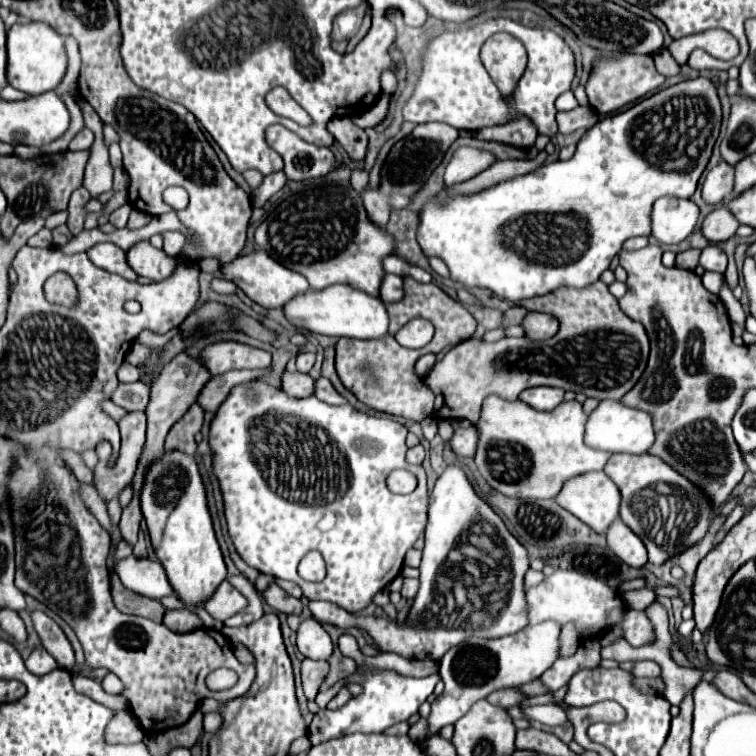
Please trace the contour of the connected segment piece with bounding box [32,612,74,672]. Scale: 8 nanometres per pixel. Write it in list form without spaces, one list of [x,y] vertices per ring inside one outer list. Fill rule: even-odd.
[[[34,612],[32,620],[34,620],[34,628],[42,640],[42,646],[56,658],[60,668],[70,672],[74,668],[74,650],[72,650],[68,638],[64,636],[64,632],[60,630],[60,626],[52,618],[48,618],[48,622],[46,622],[44,612]]]

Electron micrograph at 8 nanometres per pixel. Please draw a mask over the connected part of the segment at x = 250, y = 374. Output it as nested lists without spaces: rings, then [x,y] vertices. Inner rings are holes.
[[[232,370],[220,376],[212,376],[208,380],[208,384],[202,388],[200,396],[198,396],[198,404],[206,410],[206,412],[216,412],[218,406],[226,400],[226,396],[230,394],[230,390],[240,384],[240,382],[248,382],[252,378],[260,378],[260,374],[264,374],[266,370]]]

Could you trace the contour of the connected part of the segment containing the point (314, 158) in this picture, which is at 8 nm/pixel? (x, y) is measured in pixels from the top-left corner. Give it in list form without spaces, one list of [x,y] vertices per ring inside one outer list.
[[[266,132],[266,142],[284,158],[288,180],[302,182],[322,178],[340,168],[340,162],[336,162],[330,148],[308,144],[294,132]]]

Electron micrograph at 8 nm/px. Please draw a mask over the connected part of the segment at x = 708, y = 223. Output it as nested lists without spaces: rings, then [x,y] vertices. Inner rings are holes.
[[[720,206],[716,210],[712,210],[700,228],[700,234],[708,240],[708,242],[722,242],[728,240],[730,236],[736,234],[736,228],[740,224],[736,222],[736,218],[732,216],[732,212],[726,206]]]

